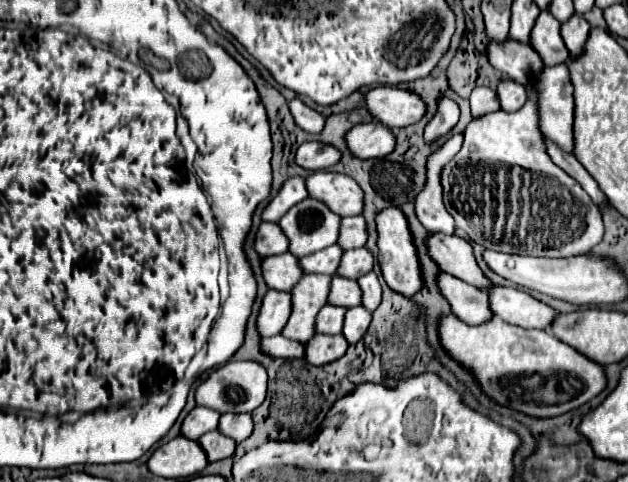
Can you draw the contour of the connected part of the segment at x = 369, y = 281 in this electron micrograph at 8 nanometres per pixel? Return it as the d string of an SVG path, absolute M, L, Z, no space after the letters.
M371 271L357 279L357 283L361 285L361 305L365 305L365 309L369 311L375 311L381 303L381 285L377 275Z

